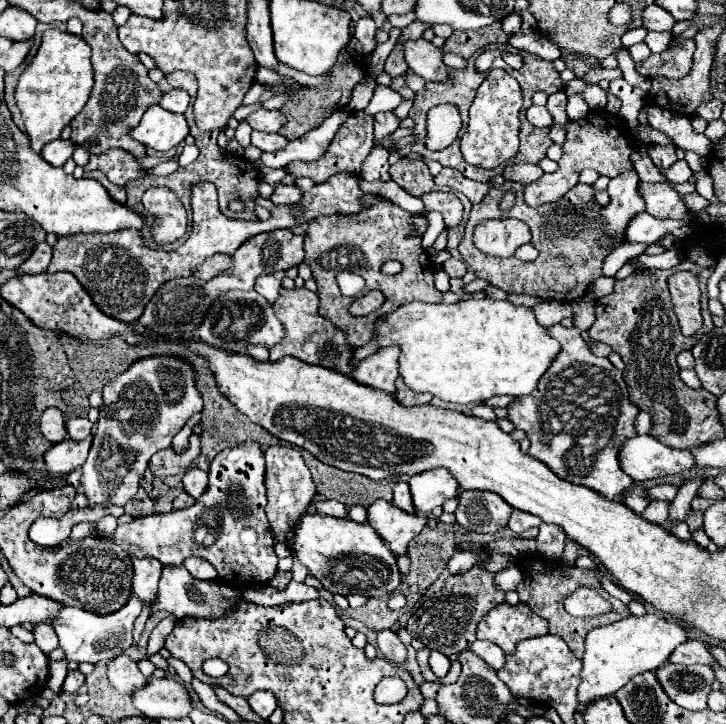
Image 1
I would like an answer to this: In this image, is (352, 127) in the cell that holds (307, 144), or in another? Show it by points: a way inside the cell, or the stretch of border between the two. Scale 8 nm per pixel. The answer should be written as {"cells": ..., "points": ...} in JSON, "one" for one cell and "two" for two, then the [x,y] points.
{"cells":"two","points":[[297,161],[312,162],[320,160],[324,153],[327,152],[328,145],[330,145],[330,141],[334,138],[336,131],[346,121],[350,113]]}

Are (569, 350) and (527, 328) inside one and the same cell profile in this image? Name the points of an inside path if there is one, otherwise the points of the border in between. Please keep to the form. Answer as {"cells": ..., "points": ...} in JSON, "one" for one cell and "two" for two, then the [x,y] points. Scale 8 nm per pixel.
{"cells":"two","points":[[533,393],[539,385],[540,377],[547,373],[548,367],[550,367],[556,355],[560,352],[560,342],[547,334],[547,328]]}

